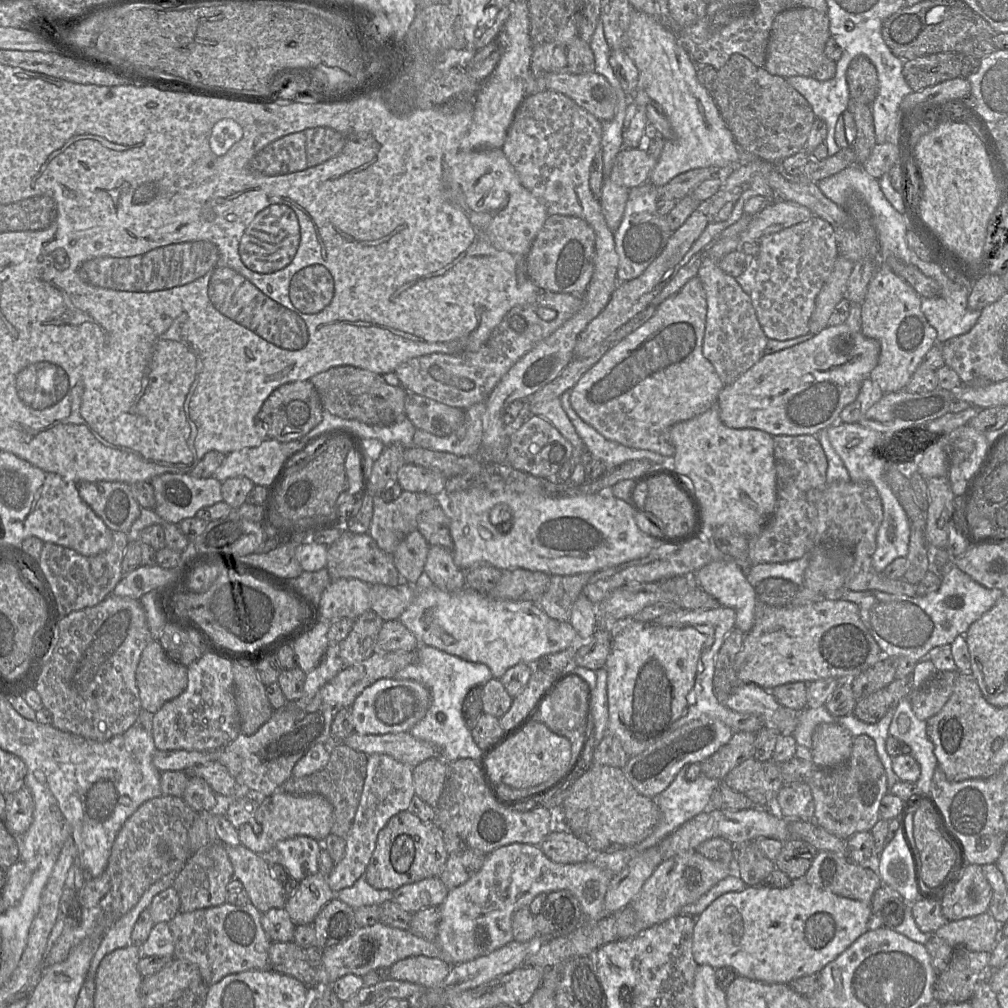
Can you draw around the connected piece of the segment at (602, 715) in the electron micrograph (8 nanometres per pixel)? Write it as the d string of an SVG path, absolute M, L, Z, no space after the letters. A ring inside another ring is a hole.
M605 666L596 670L596 687L591 692L590 719L593 723L592 738L599 744L607 731L609 720L607 680L608 674Z

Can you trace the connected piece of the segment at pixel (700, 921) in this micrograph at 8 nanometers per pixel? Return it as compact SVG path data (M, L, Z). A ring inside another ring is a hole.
M804 880L784 888L746 887L714 900L695 918L692 954L697 965L732 968L737 976L786 984L819 973L871 927L870 904L816 888Z

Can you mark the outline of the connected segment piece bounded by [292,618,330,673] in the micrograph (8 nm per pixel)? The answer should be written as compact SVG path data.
M322 618L312 631L292 644L298 666L305 673L309 673L318 666L328 648L329 624L330 622Z

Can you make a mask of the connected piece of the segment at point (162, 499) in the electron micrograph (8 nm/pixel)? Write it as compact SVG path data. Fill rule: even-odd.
M164 473L154 477L150 484L154 489L156 505L153 509L164 523L178 524L186 518L196 516L198 510L223 500L222 482L210 478L195 478L189 473Z

